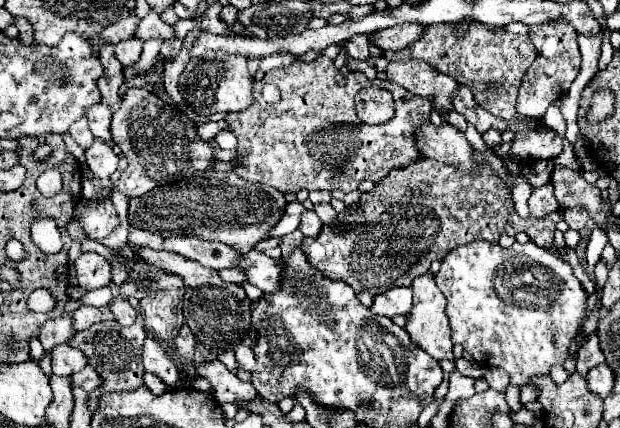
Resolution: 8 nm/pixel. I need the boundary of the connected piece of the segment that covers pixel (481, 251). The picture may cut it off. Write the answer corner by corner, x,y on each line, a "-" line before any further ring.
474,242
452,250
444,260
440,272
434,276
436,286
446,296
446,316
450,320
452,342
460,344
474,362
486,368
500,368
508,372
510,384
522,386
538,376
548,376
550,368
564,364
568,346
578,334
578,326
586,312
588,294
572,274
568,262
550,254
534,242
502,248
500,244

